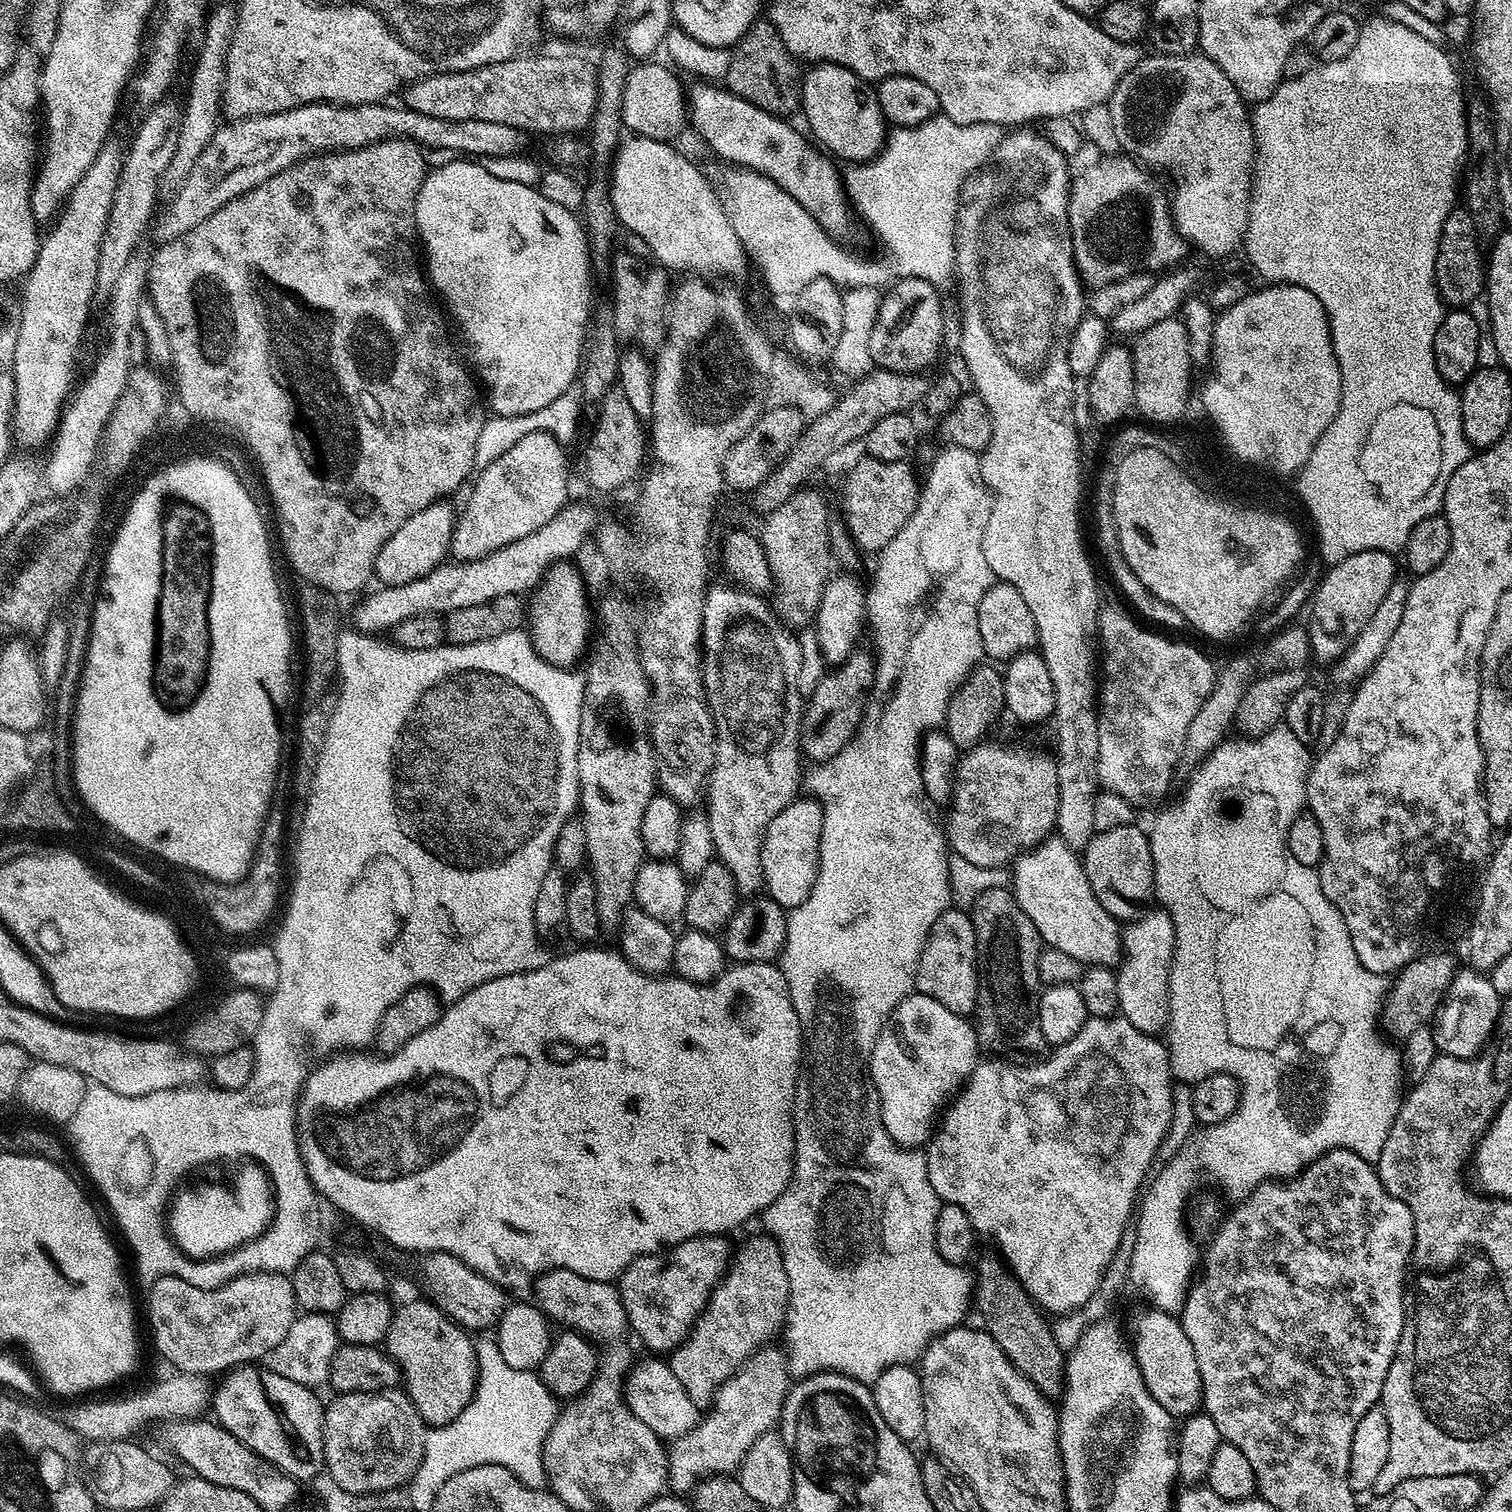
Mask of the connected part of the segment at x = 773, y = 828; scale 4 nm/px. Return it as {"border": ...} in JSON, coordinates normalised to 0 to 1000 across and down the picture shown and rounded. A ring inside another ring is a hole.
{"border":[[[527,528],[524,530],[509,546],[504,557],[505,589],[519,602],[530,599],[536,591],[542,575],[542,555],[544,554],[544,541],[545,534],[539,528]]]}

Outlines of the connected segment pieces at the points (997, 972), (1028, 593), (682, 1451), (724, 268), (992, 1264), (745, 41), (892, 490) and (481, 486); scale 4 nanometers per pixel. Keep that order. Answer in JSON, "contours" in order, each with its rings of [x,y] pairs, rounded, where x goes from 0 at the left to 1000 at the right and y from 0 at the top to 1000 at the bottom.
{"contours":[[[[653,587],[647,591],[642,601],[646,618],[646,688],[653,697],[688,696],[692,691],[687,679],[685,666],[689,651],[687,647],[687,634],[689,622],[684,610],[679,607],[676,599],[667,587]]],[[[669,86],[662,89],[660,97],[656,100],[652,108],[647,112],[638,119],[635,124],[635,133],[632,140],[632,173],[631,175],[631,188],[635,192],[635,226],[634,232],[638,237],[638,243],[643,251],[642,259],[649,263],[652,271],[656,277],[656,286],[653,294],[648,302],[648,313],[651,321],[656,327],[655,345],[652,345],[649,353],[649,366],[652,366],[652,372],[655,374],[657,382],[659,384],[671,388],[673,393],[681,401],[681,406],[685,415],[685,426],[688,434],[692,438],[692,443],[694,443],[694,451],[697,451],[697,467],[694,479],[698,481],[698,497],[697,502],[700,509],[700,538],[698,550],[706,558],[712,562],[716,562],[721,554],[725,552],[724,546],[724,528],[729,522],[726,512],[726,421],[726,408],[729,404],[728,399],[728,389],[725,387],[725,378],[720,371],[720,365],[717,363],[717,357],[714,355],[714,286],[713,278],[709,271],[710,266],[710,255],[712,251],[706,241],[706,224],[718,208],[718,190],[714,181],[712,179],[712,171],[709,169],[709,157],[706,155],[706,128],[708,126],[708,116],[706,116],[707,104],[702,101],[698,95],[692,95],[685,87],[680,86]]],[[[506,890],[497,896],[474,921],[471,931],[454,948],[444,953],[442,961],[441,983],[447,988],[455,988],[462,979],[484,975],[493,964],[496,956],[515,942],[516,935],[522,917],[522,908],[518,891]]],[[[420,89],[416,89],[411,95],[403,112],[403,128],[405,130],[407,145],[412,150],[413,148],[415,150],[416,154],[423,155],[427,159],[429,167],[432,170],[434,169],[433,171],[440,178],[445,181],[458,181],[463,184],[484,184],[481,183],[488,182],[496,175],[492,161],[488,157],[480,139],[474,130],[474,126],[467,114],[444,97],[447,97],[441,93],[433,93]]],[[[661,830],[653,831],[648,836],[648,845],[644,847],[644,865],[651,872],[650,880],[656,883],[675,911],[691,924],[698,924],[704,917],[704,892],[697,888],[696,876],[690,874],[691,868],[681,858]]],[[[501,12],[496,18],[495,21],[489,27],[483,32],[483,39],[481,41],[481,48],[479,50],[478,55],[482,61],[486,63],[493,65],[499,70],[511,75],[521,75],[523,71],[525,73],[529,71],[529,54],[530,52],[530,42],[526,37],[520,33],[515,20],[507,12]]],[[[571,300],[569,304],[561,312],[561,315],[558,317],[558,347],[563,359],[567,363],[581,366],[582,363],[586,362],[589,356],[599,348],[601,343],[605,340],[608,329],[609,318],[606,318],[606,312],[601,306],[583,306],[581,303]]],[[[354,286],[348,287],[347,290],[343,290],[340,295],[337,296],[335,300],[331,303],[327,303],[327,306],[321,308],[321,310],[315,312],[313,315],[315,321],[312,323],[312,326],[310,328],[310,331],[307,333],[307,339],[305,338],[302,342],[302,347],[299,349],[299,362],[298,368],[300,371],[315,370],[321,366],[324,366],[327,364],[329,364],[332,361],[337,361],[337,358],[343,358],[343,356],[348,356],[348,353],[353,353],[353,351],[356,351],[356,348],[361,348],[361,345],[364,345],[364,343],[366,343],[371,339],[374,333],[376,333],[376,328],[376,304],[373,302],[374,294],[368,292],[364,287],[361,286]]]]}

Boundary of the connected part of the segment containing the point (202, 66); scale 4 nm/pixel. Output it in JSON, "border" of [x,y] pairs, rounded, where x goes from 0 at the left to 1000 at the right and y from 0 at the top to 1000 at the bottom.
{"border":[[[153,2],[146,3],[144,5],[143,4],[144,3],[137,9],[134,17],[135,27],[133,28],[132,32],[130,34],[130,43],[127,45],[127,52],[124,54],[124,67],[121,67],[120,69],[118,97],[115,97],[115,104],[112,104],[112,110],[110,110],[106,118],[106,126],[108,128],[113,128],[120,123],[128,107],[131,107],[131,102],[136,99],[136,94],[139,94],[139,91],[142,89],[147,79],[148,44],[156,17],[157,3]]]}

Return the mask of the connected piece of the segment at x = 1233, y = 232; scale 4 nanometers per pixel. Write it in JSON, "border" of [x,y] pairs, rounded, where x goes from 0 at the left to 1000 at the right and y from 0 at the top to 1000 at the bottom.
{"border":[[[767,36],[757,36],[749,46],[739,54],[735,61],[735,66],[732,67],[734,78],[737,79],[737,89],[739,91],[741,98],[749,106],[753,107],[757,112],[765,111],[767,114],[773,114],[778,121],[778,125],[774,127],[774,137],[775,138],[775,147],[778,149],[778,154],[786,162],[788,161],[794,167],[799,169],[812,169],[815,166],[821,163],[823,153],[825,149],[825,134],[828,126],[828,115],[827,112],[829,108],[831,99],[831,91],[828,86],[826,72],[824,67],[820,64],[816,54],[808,49],[808,46],[800,38],[796,36],[786,36],[785,37],[768,37]]]}

